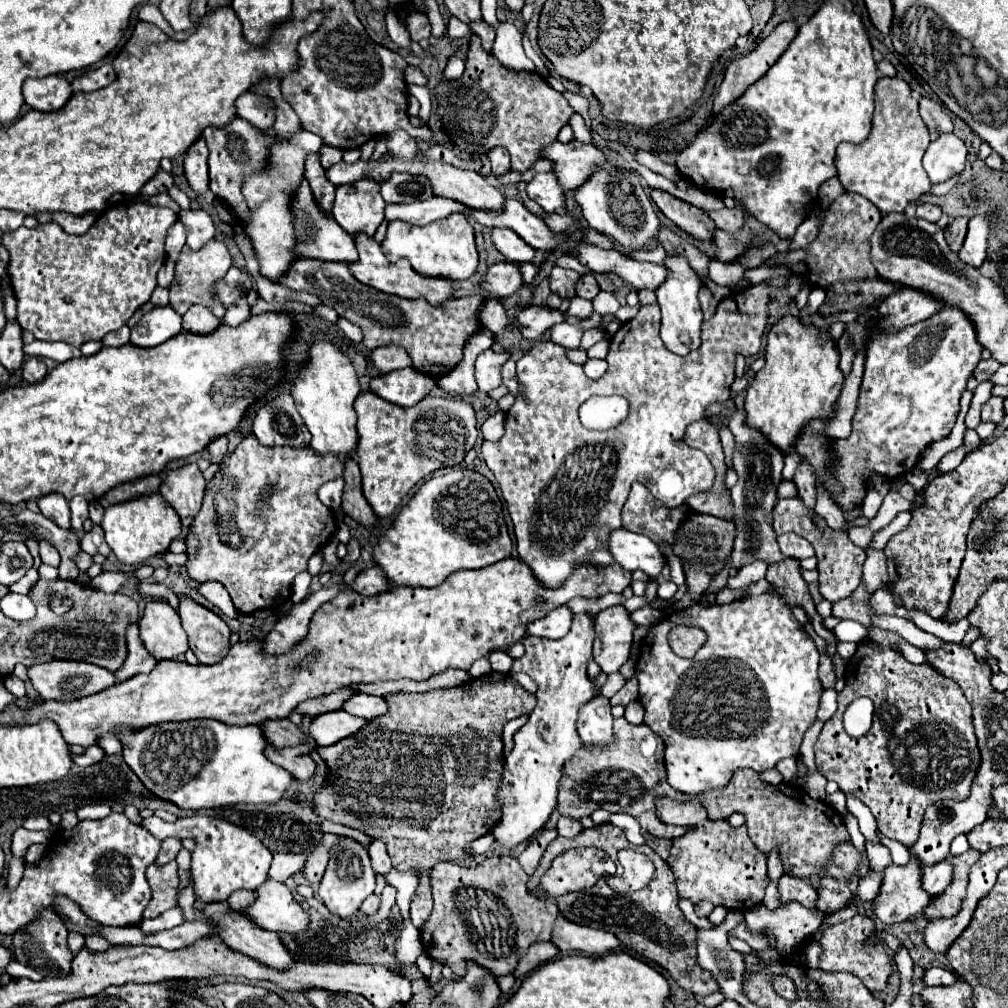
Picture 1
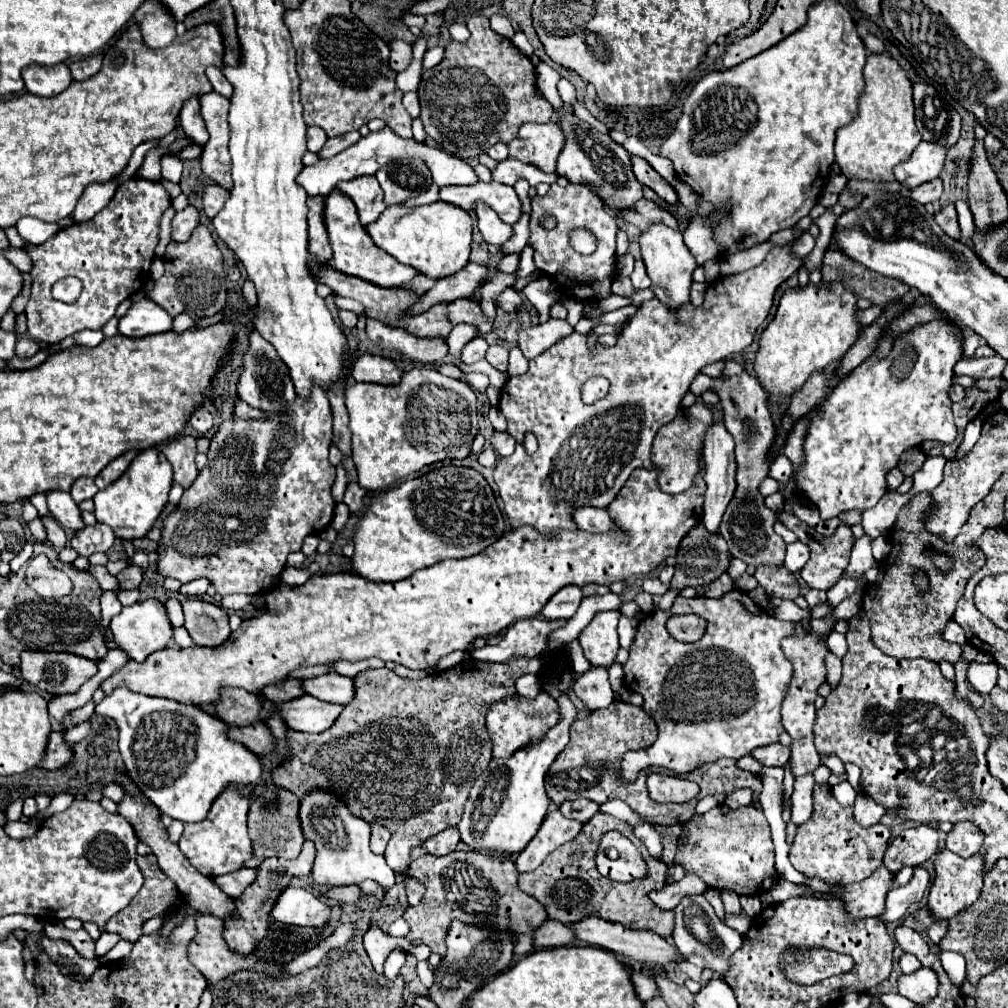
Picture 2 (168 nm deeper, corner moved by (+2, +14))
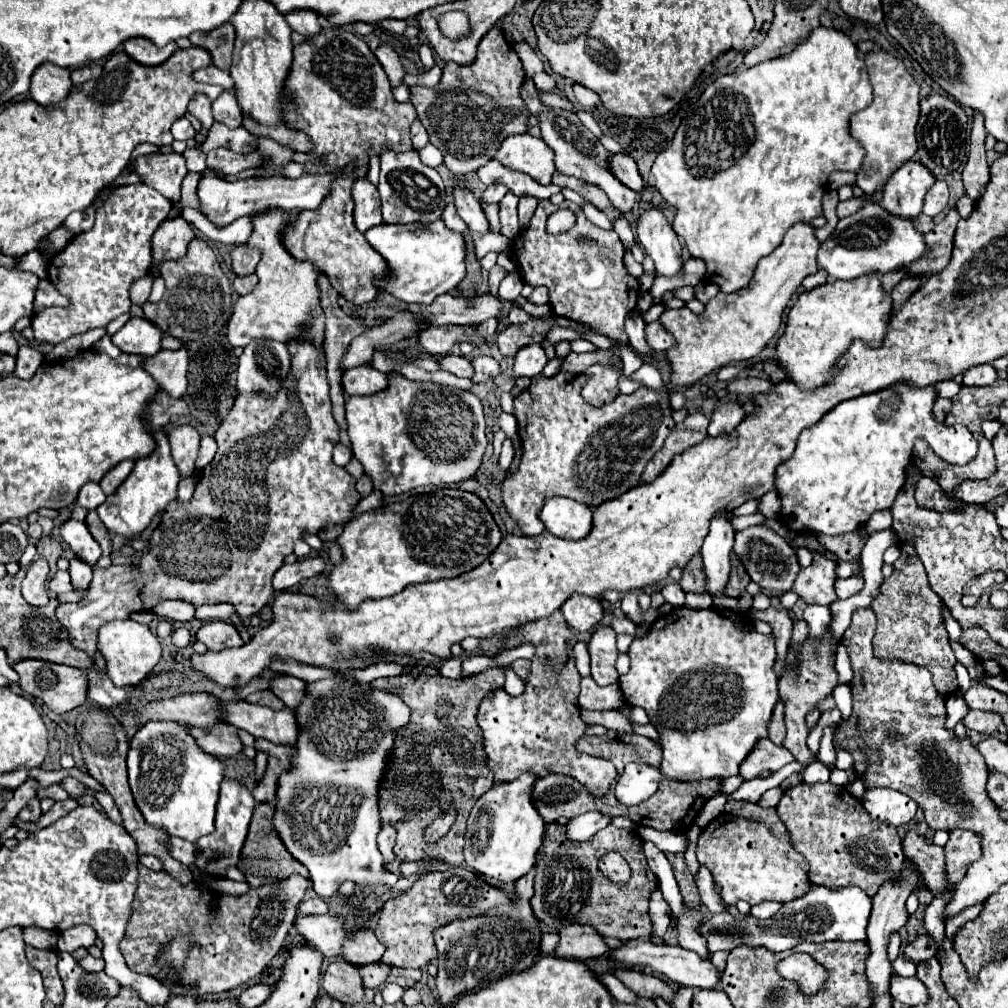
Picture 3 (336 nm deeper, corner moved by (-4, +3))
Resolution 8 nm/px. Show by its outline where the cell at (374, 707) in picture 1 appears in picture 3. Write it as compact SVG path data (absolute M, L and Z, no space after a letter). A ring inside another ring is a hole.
M273 676L269 690L275 692L275 696L279 696L279 700L283 700L285 706L295 708L303 694L305 694L305 682L293 676Z

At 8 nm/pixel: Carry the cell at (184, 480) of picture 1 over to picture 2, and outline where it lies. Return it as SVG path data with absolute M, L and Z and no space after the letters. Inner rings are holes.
M179 437L177 441L171 441L163 447L165 457L173 465L173 481L181 485L183 489L189 489L189 485L197 477L197 467L195 467L195 437Z

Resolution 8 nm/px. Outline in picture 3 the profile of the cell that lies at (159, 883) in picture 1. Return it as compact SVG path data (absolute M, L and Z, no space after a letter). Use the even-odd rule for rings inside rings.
M139 864L139 886L135 890L131 920L127 922L119 950L133 972L149 974L159 980L175 974L179 980L173 994L177 996L179 992L187 992L187 988L197 998L237 988L261 974L269 960L283 948L307 886L307 878L291 876L257 890L247 890L241 896L229 896L215 894L197 880L191 880L191 884L179 884L163 870L153 872ZM181 936L193 940L193 948L187 954L183 968L173 972L169 966L159 966L157 962L163 948Z

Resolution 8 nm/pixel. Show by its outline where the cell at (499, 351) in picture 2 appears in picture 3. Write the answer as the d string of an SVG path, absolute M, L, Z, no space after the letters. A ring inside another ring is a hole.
M475 356L471 360L475 372L471 376L471 382L479 384L479 382L487 382L491 378L495 378L499 374L499 364L491 358L491 356Z

